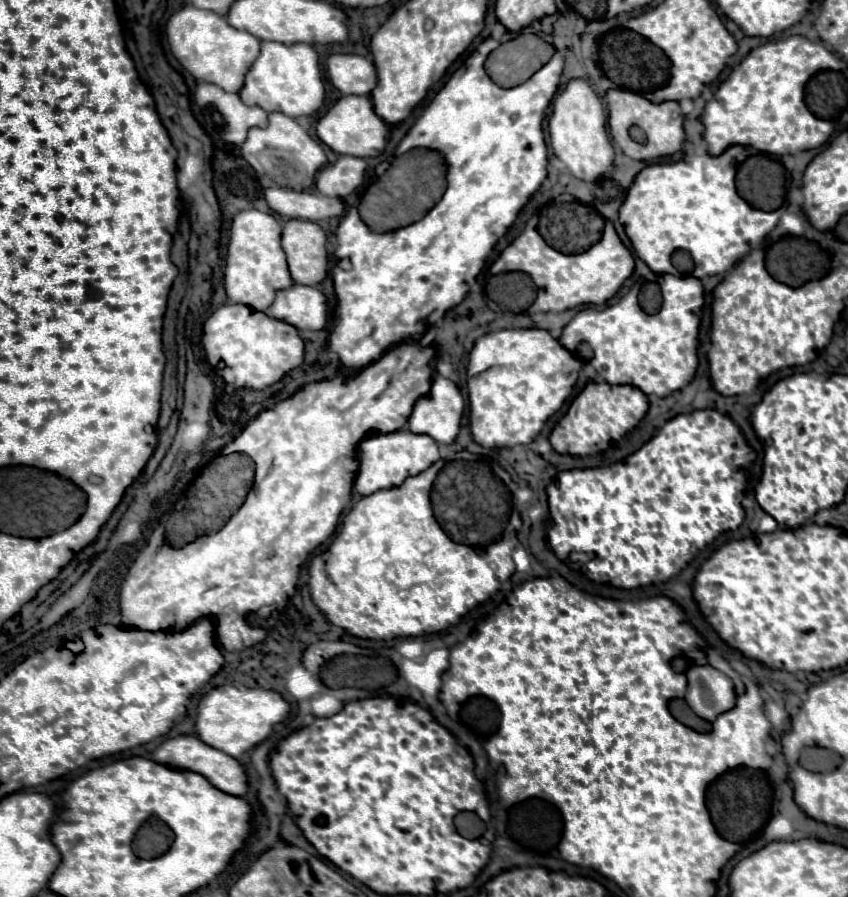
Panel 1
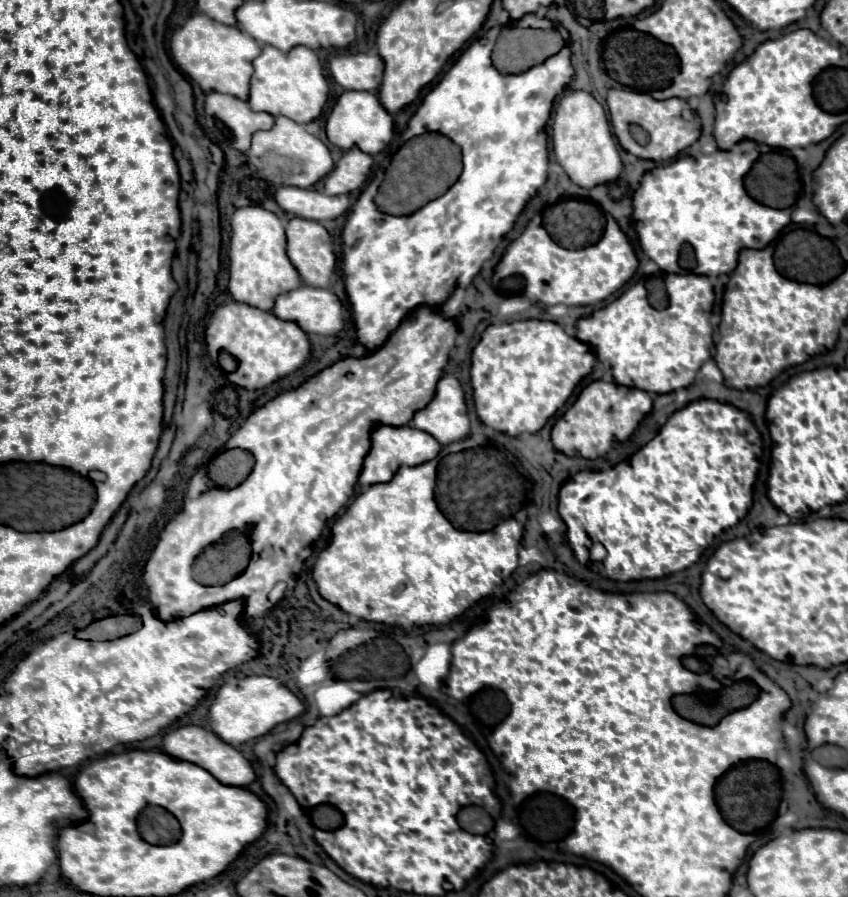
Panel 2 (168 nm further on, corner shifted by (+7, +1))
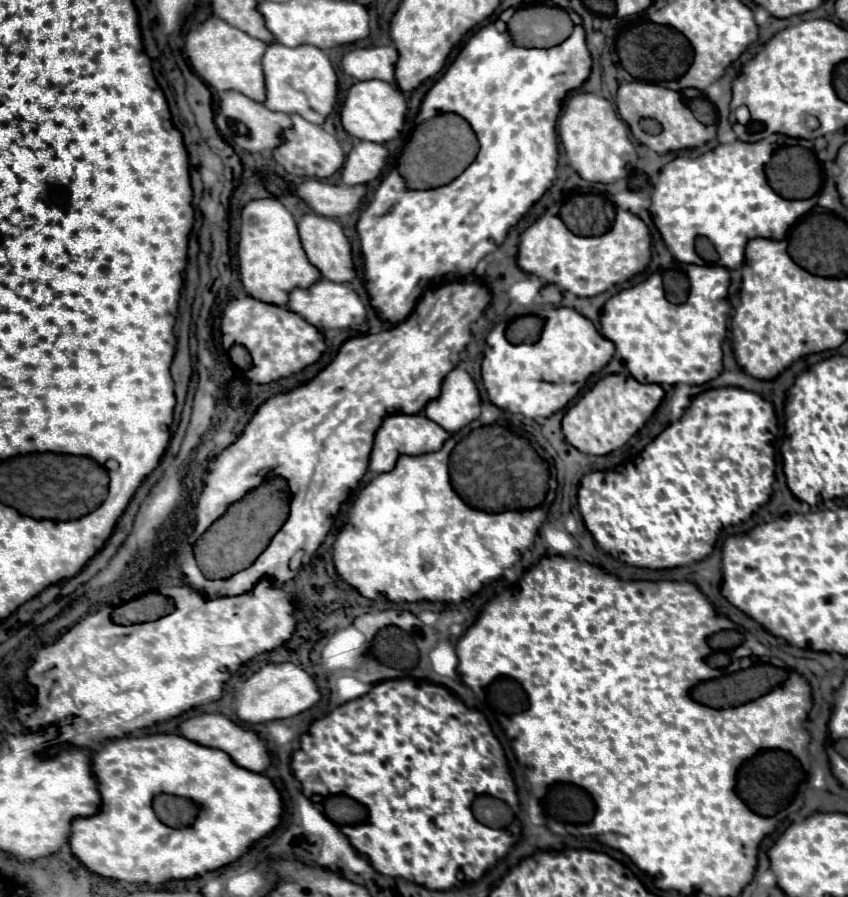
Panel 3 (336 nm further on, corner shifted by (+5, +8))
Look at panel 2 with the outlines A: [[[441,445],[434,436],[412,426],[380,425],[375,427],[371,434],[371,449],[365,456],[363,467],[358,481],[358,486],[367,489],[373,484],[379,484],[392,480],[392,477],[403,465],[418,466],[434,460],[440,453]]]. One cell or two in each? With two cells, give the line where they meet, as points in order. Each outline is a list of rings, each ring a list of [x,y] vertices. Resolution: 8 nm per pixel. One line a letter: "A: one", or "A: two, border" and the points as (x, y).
A: one

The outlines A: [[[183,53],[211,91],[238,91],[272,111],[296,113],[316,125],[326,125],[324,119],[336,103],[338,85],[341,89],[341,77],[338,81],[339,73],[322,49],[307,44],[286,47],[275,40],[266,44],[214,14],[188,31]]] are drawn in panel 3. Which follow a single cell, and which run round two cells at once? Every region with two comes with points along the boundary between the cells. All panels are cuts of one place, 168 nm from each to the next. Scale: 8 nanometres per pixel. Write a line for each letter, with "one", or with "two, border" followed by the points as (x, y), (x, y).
A: two, border (267, 44), (260, 59), (264, 78), (265, 97), (263, 102)

